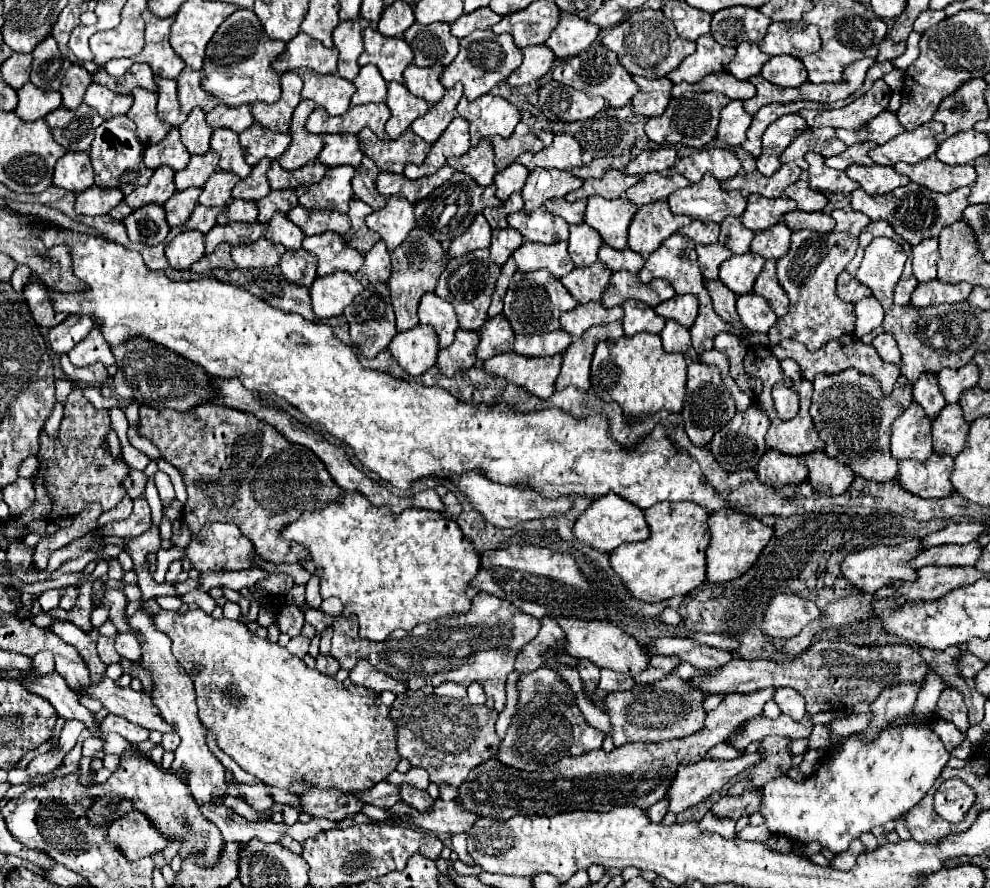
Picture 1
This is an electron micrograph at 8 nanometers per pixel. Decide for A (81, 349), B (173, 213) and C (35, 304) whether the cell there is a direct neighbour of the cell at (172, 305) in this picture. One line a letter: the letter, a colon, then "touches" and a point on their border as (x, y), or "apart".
A: touches (103, 336)
B: apart
C: touches (53, 307)

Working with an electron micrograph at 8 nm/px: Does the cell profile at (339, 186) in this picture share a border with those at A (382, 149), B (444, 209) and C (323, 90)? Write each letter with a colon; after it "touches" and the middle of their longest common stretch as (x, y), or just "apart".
A: apart
B: apart
C: apart

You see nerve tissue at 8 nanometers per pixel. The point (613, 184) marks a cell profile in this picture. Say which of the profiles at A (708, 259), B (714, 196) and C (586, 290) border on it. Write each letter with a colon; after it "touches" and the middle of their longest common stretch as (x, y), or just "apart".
A: apart
B: apart
C: apart

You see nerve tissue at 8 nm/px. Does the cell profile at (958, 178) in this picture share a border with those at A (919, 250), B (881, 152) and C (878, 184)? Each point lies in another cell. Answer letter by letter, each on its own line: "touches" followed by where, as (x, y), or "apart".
A: apart
B: touches (913, 164)
C: touches (901, 174)

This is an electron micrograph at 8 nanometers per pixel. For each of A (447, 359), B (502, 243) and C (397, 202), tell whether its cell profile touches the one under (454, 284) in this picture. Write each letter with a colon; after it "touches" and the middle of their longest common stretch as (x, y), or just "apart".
A: touches (468, 329)
B: touches (492, 258)
C: apart

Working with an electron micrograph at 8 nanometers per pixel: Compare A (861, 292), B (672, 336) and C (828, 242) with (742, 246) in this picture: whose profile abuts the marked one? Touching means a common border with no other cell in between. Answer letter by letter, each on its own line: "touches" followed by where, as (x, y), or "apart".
A: apart
B: apart
C: apart

